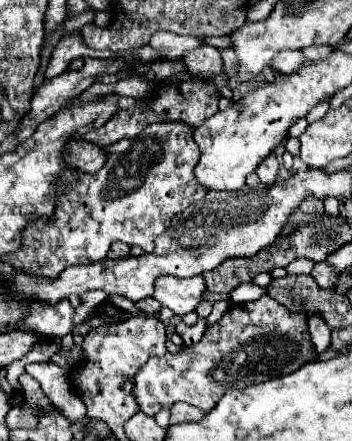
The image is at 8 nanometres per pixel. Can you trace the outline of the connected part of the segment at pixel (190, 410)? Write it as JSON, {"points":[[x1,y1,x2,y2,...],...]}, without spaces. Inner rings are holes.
{"points":[[176,402,170,408,170,424,182,424,182,422,194,422,204,416,202,410,186,404,186,402]]}

